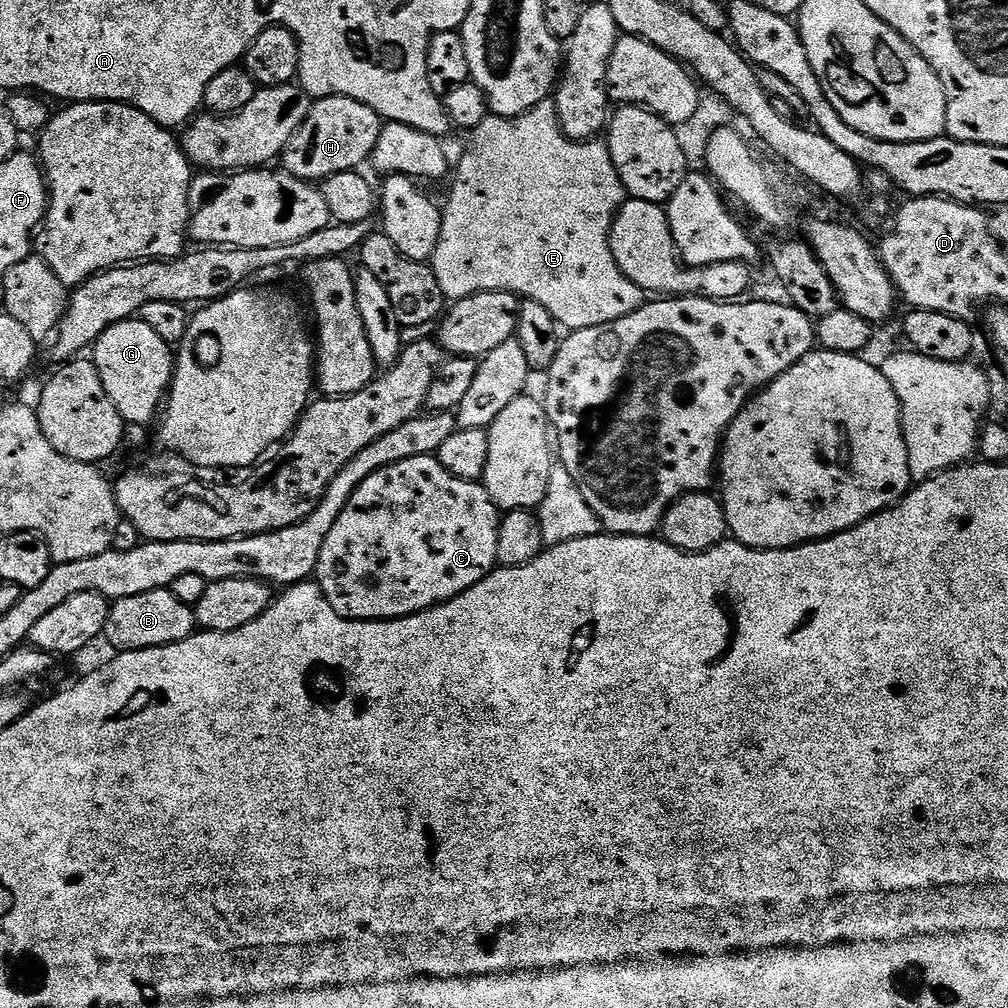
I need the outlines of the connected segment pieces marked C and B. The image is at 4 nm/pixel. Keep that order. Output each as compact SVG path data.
M423 456L422 458L406 458L389 468L378 470L354 490L350 502L346 502L346 510L338 514L338 522L334 522L334 530L326 538L326 546L322 546L322 554L318 558L318 566L314 573L324 597L334 606L339 616L348 620L398 620L401 616L413 616L416 612L424 612L428 608L437 608L456 596L470 590L478 582L482 582L497 567L496 555L498 554L498 530L502 513L490 498L483 483L474 480L463 480L450 470L442 467L436 456Z
M167 588L150 590L146 594L134 594L130 598L115 601L108 609L108 621L104 627L103 639L117 653L133 652L143 648L161 648L184 640L197 631L194 608L180 602Z

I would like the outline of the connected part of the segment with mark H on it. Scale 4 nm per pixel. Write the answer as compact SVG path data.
M321 96L313 103L304 125L298 129L294 138L290 138L290 142L284 147L282 153L283 171L297 176L300 180L323 182L334 174L359 169L361 167L359 164L369 163L372 152L378 146L381 127L380 115L374 110L370 110L370 106L345 96Z

